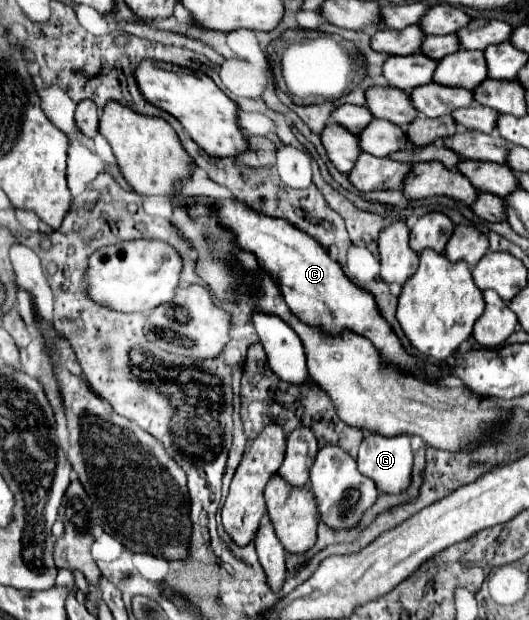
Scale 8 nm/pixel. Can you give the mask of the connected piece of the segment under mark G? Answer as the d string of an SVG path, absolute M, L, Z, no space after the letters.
M369 434L361 442L357 466L359 466L359 472L363 476L369 476L383 494L401 494L401 492L405 492L411 484L411 466L413 466L413 452L411 452L409 438L407 436L383 438L383 436Z

